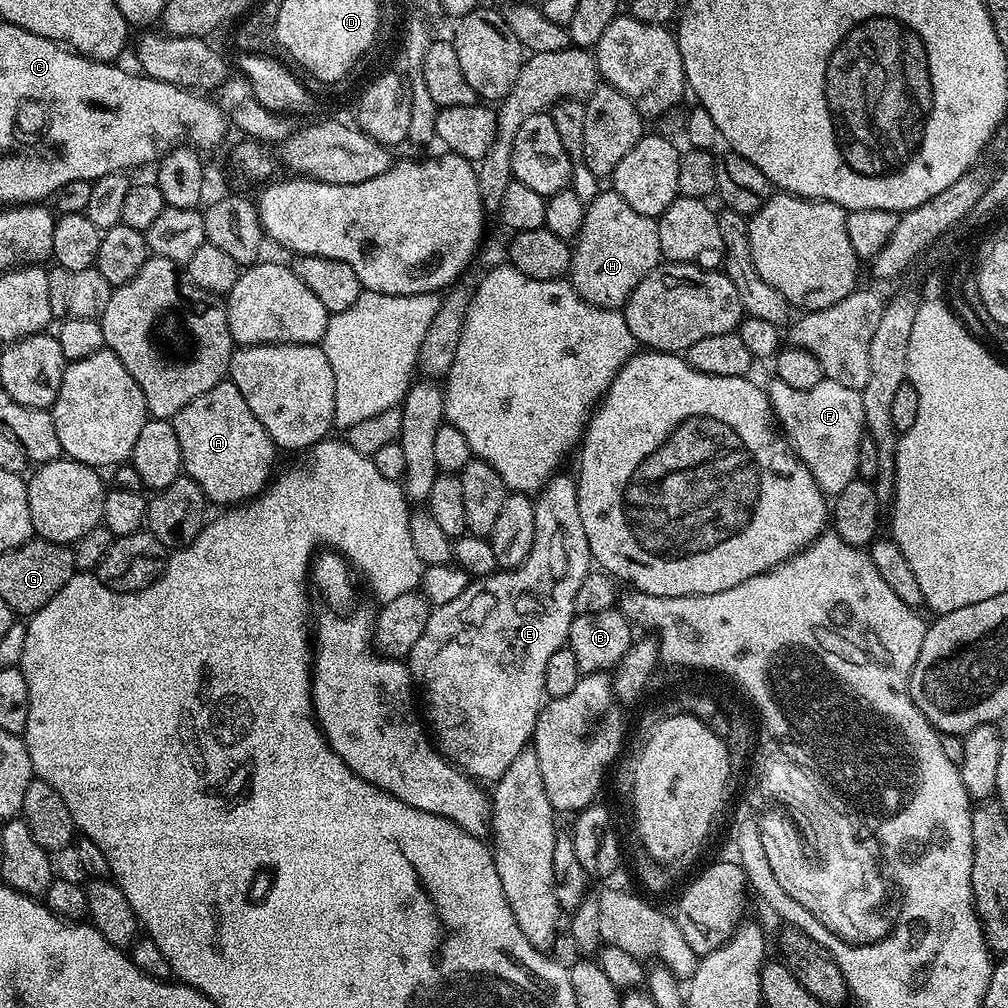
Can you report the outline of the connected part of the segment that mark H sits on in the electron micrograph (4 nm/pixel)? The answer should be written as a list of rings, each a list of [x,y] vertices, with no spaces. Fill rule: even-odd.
[[[602,190],[587,201],[570,269],[570,283],[582,299],[599,308],[623,309],[638,282],[661,260],[658,223],[653,217],[638,214],[614,190]]]

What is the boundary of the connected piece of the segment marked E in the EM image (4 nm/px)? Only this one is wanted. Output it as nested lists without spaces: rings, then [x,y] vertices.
[[[560,470],[544,483],[544,487],[540,489],[534,500],[534,542],[526,560],[517,568],[497,570],[491,576],[481,576],[473,579],[468,588],[462,590],[462,594],[458,594],[458,598],[454,598],[454,602],[435,605],[428,613],[426,630],[422,630],[422,638],[418,638],[418,642],[414,642],[412,653],[406,658],[408,669],[412,671],[413,681],[422,693],[426,720],[434,733],[435,743],[457,768],[461,768],[463,772],[468,773],[469,776],[480,782],[485,782],[484,780],[495,782],[498,778],[502,778],[502,774],[506,774],[510,762],[514,762],[514,758],[518,758],[518,754],[522,754],[522,750],[529,747],[536,731],[536,722],[540,719],[541,707],[546,700],[544,694],[546,662],[554,655],[554,650],[567,645],[572,620],[578,615],[576,611],[578,586],[582,586],[582,582],[588,577],[594,561],[590,546],[586,542],[586,530],[582,526],[582,514],[578,514],[576,482],[577,477],[575,475],[567,476],[564,470]]]

